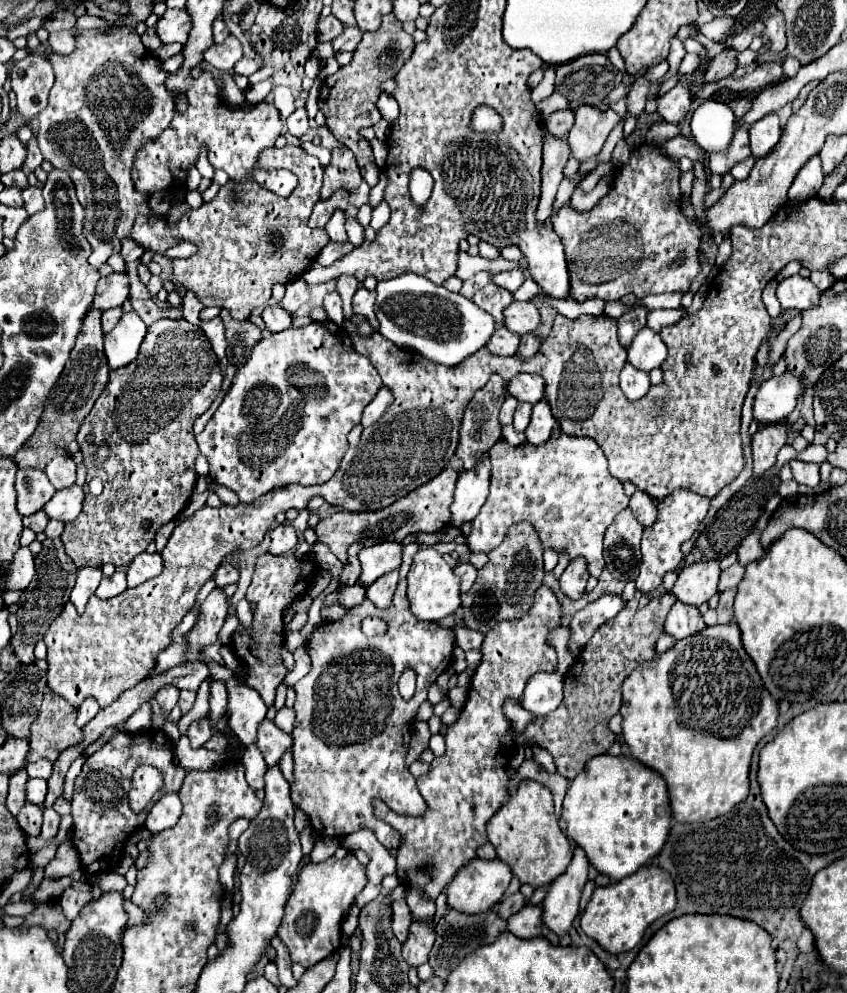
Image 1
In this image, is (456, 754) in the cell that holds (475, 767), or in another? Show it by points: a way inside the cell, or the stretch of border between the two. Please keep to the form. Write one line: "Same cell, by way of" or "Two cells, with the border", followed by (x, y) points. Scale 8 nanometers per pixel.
Same cell, by way of (466, 758)

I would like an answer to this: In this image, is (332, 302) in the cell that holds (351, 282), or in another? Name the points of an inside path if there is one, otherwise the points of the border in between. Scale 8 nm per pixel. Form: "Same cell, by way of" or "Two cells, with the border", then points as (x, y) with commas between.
Two cells, with the border (336, 291), (338, 293), (338, 296), (341, 298), (342, 310), (346, 321)

